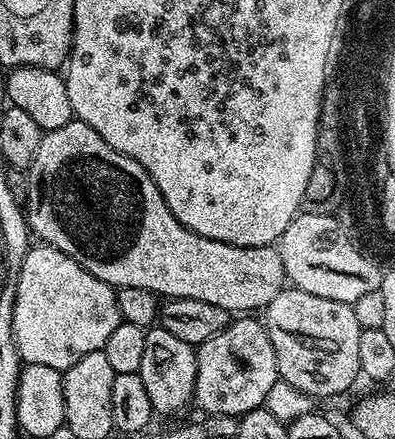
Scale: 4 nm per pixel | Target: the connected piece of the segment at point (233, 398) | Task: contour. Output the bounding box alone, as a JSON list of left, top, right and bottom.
[195,318,280,416]

